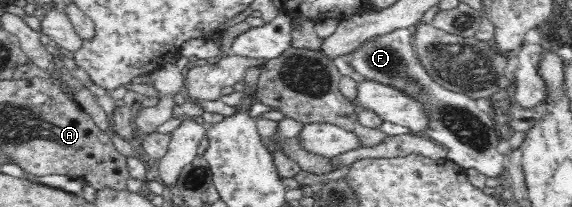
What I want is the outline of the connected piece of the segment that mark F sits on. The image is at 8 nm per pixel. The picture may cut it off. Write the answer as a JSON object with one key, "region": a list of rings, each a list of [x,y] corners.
{"region":[[[411,28],[394,30],[390,34],[369,38],[346,57],[346,61],[366,81],[393,86],[421,102],[429,121],[428,128],[420,135],[426,134],[436,144],[443,144],[447,149],[448,160],[469,170],[478,180],[489,176],[499,177],[502,184],[507,177],[503,176],[503,172],[508,170],[508,161],[506,155],[496,151],[501,138],[500,132],[495,128],[492,114],[480,110],[473,95],[448,90],[431,79],[415,54],[415,47],[410,43],[412,40]]]}

